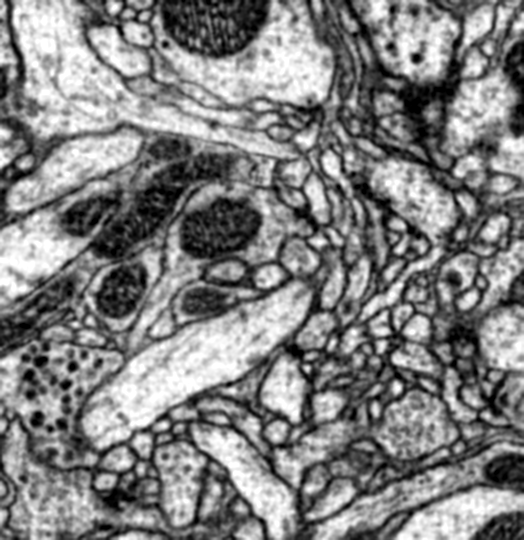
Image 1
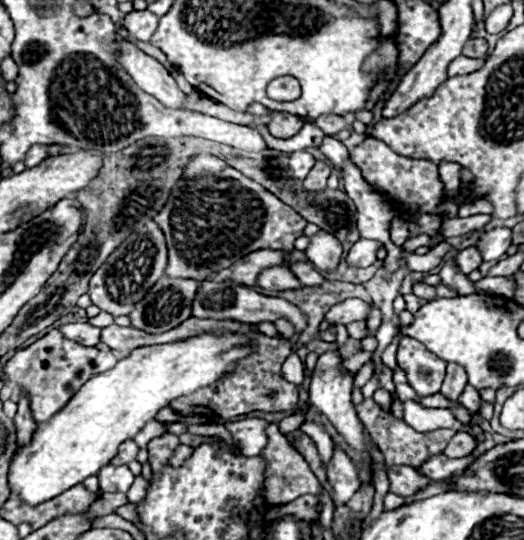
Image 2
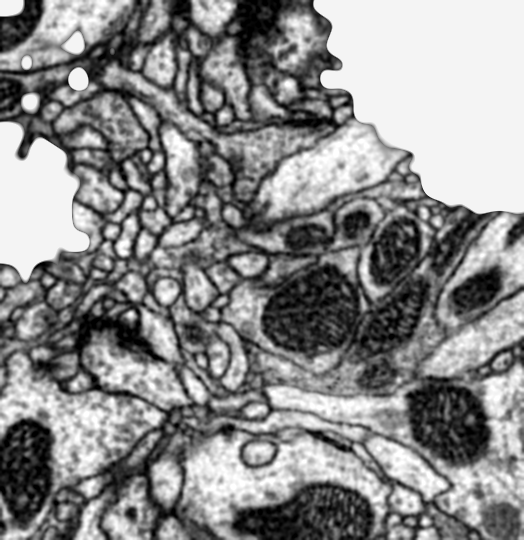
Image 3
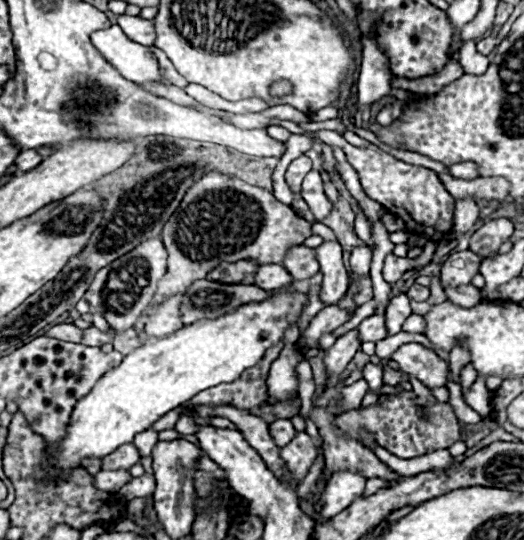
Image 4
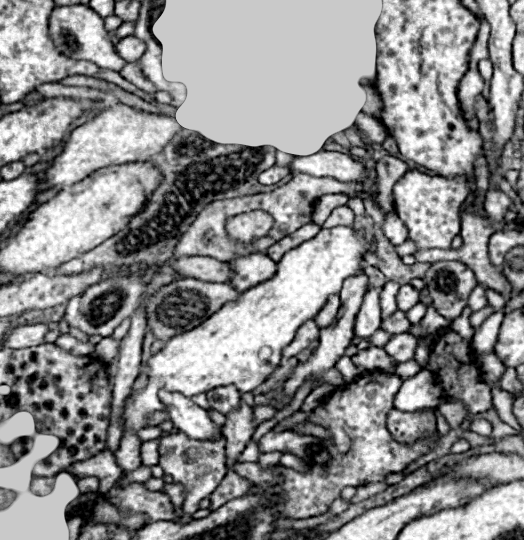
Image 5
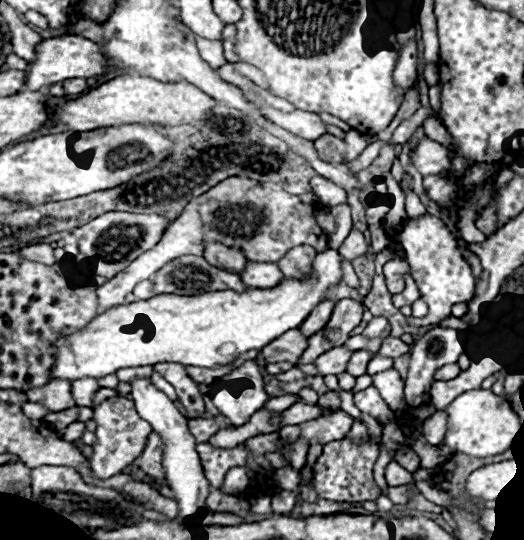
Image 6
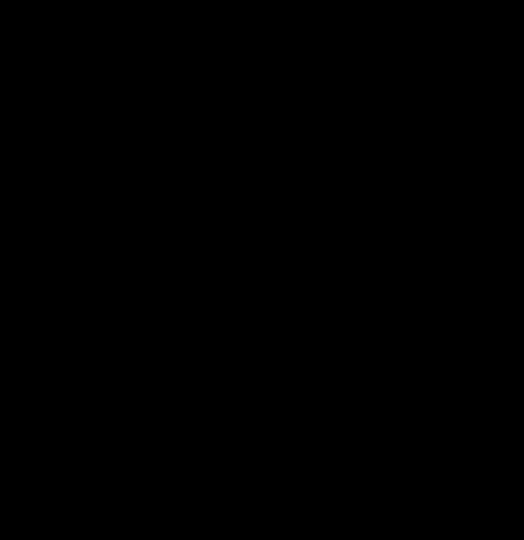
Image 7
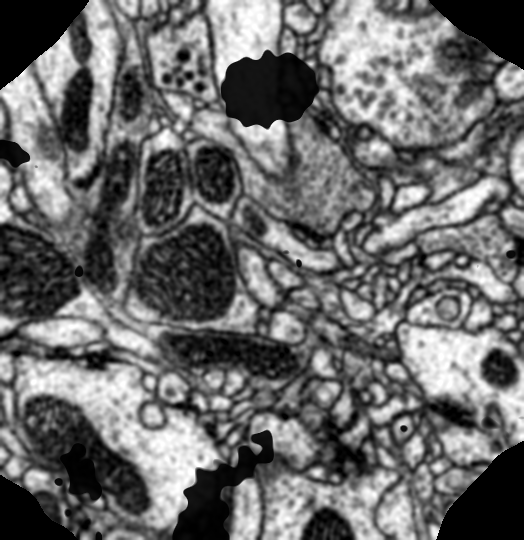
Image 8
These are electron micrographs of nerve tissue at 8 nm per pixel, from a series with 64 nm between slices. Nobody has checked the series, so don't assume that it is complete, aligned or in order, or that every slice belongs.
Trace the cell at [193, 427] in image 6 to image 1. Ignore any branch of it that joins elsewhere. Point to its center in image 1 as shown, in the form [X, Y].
[276, 433]

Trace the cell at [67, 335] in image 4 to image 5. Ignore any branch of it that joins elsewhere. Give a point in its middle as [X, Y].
[27, 336]

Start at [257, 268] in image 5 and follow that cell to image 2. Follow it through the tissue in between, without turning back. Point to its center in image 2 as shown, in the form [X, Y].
[277, 279]

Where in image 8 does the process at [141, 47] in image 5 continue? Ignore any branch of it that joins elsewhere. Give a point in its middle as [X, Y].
[3, 363]

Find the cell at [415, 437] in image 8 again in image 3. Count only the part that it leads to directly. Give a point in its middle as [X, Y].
[36, 318]

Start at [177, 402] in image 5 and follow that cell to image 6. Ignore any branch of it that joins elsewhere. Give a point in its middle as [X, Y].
[184, 469]

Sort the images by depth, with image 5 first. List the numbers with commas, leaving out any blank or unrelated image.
5, 6, 1, 4, 3, 2, 8

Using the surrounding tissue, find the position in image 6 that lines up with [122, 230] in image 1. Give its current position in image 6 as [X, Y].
[146, 183]

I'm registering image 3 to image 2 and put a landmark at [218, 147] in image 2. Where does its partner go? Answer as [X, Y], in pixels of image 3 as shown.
[317, 389]

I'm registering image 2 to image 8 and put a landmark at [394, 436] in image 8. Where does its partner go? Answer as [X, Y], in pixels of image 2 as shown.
[473, 244]

